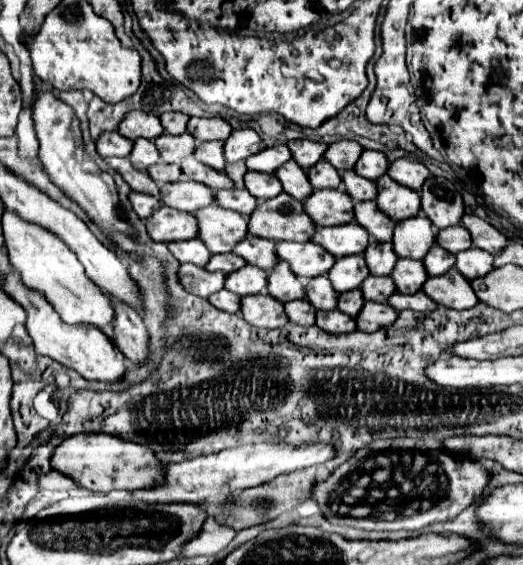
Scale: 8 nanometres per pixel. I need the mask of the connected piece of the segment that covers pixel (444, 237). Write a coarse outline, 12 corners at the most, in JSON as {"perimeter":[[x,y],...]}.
{"perimeter":[[464,225],[438,231],[436,243],[456,253],[472,247]]}

